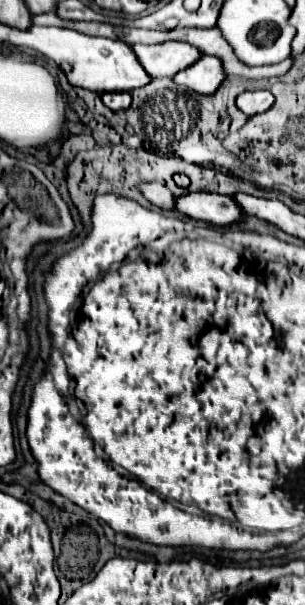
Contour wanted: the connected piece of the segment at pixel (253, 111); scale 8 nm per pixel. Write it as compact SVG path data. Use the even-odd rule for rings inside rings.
M261 89L261 91L245 91L237 97L237 107L245 113L245 115L257 115L267 111L273 105L275 97L271 95L271 91Z

